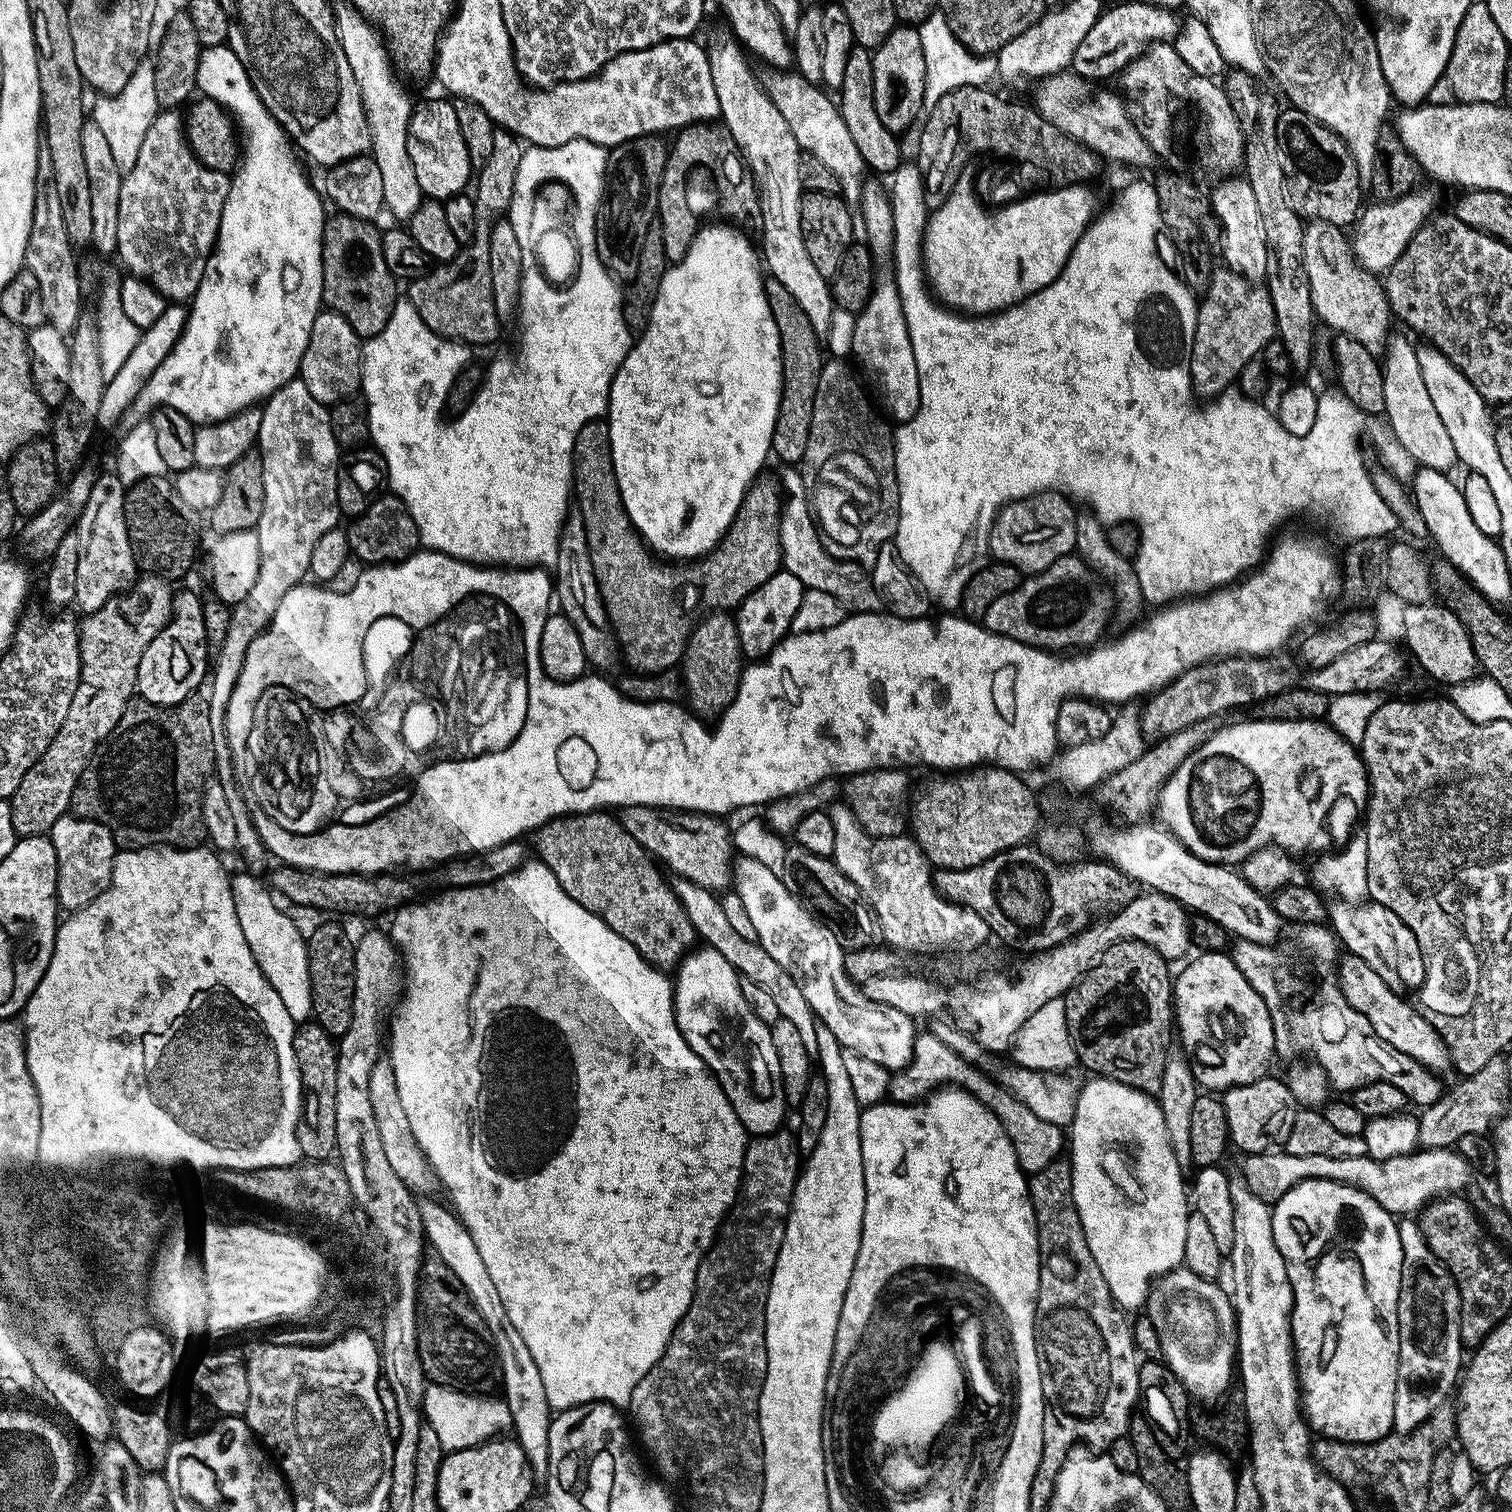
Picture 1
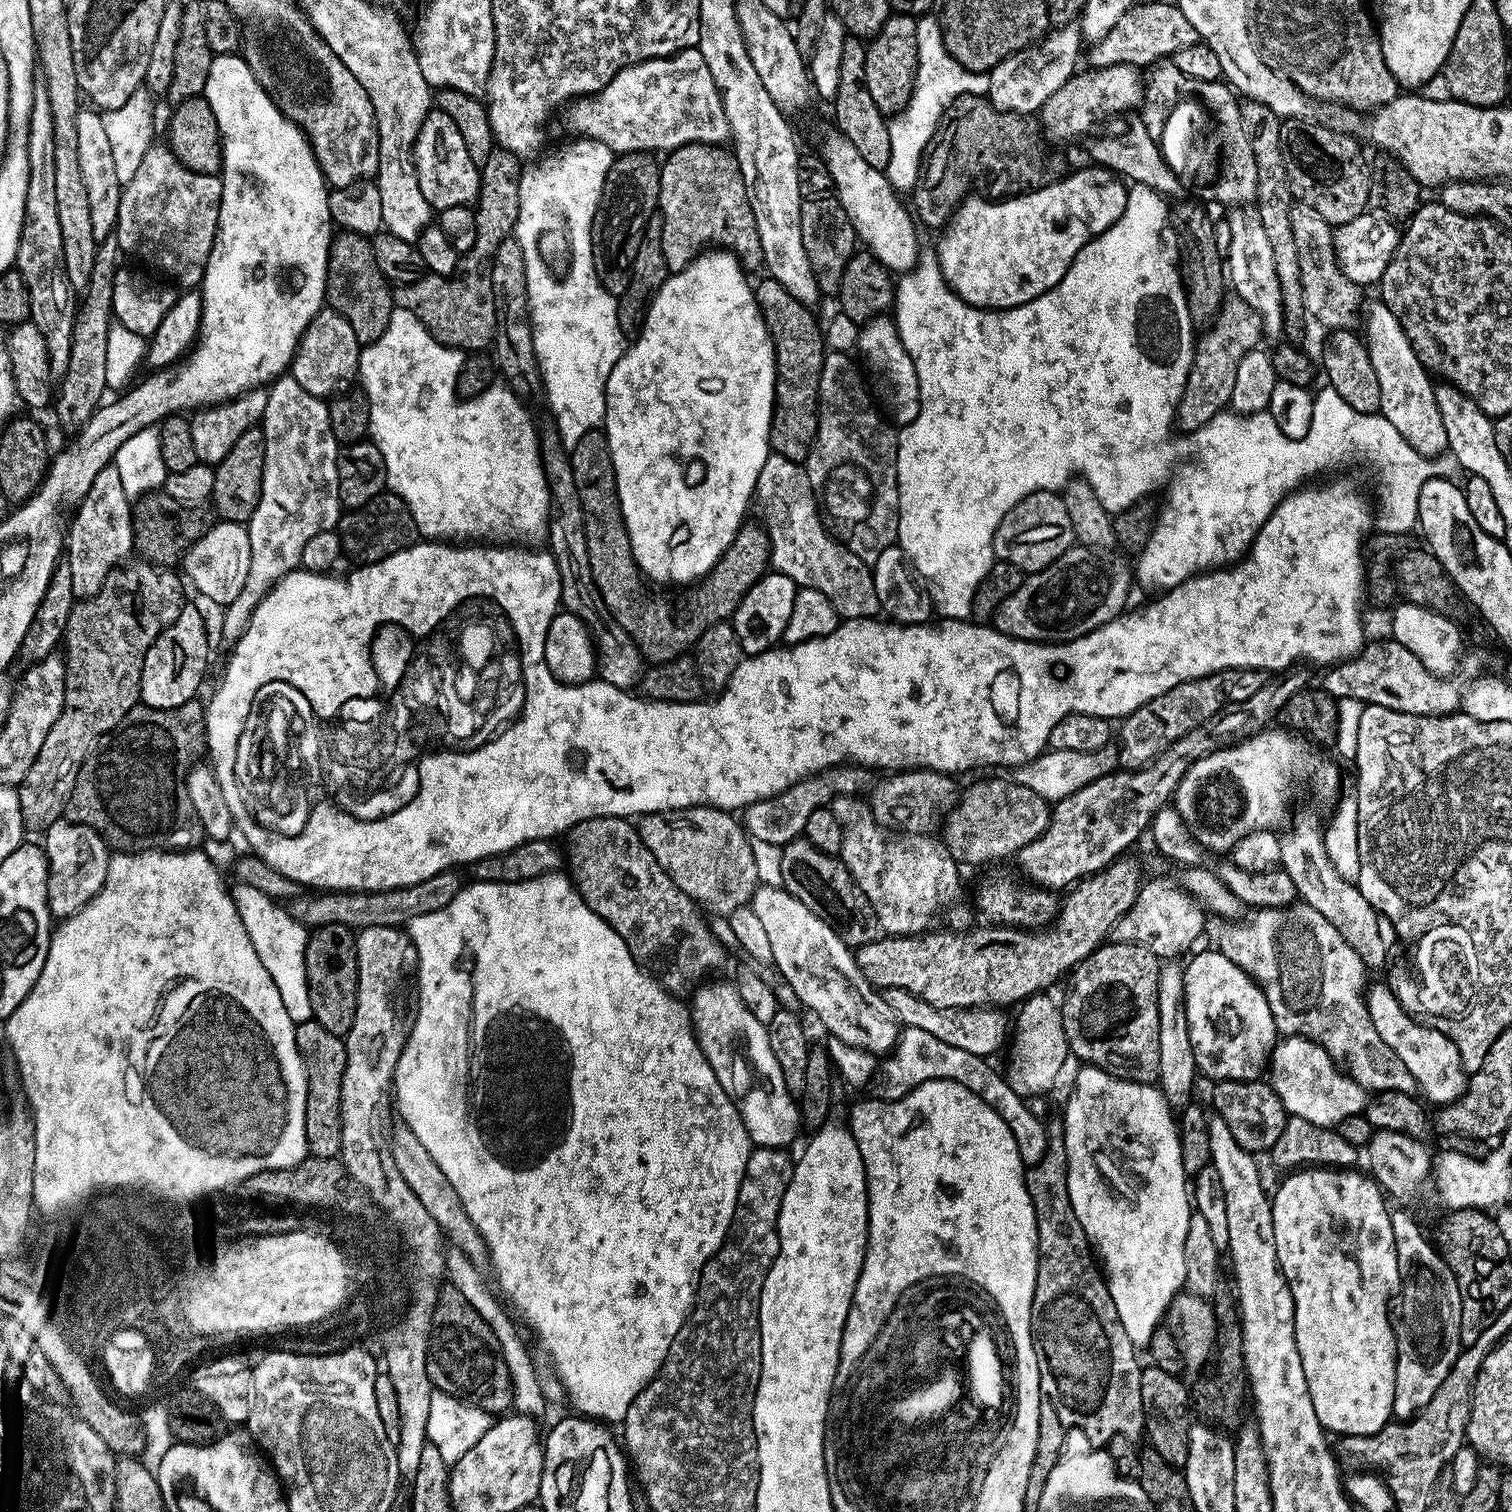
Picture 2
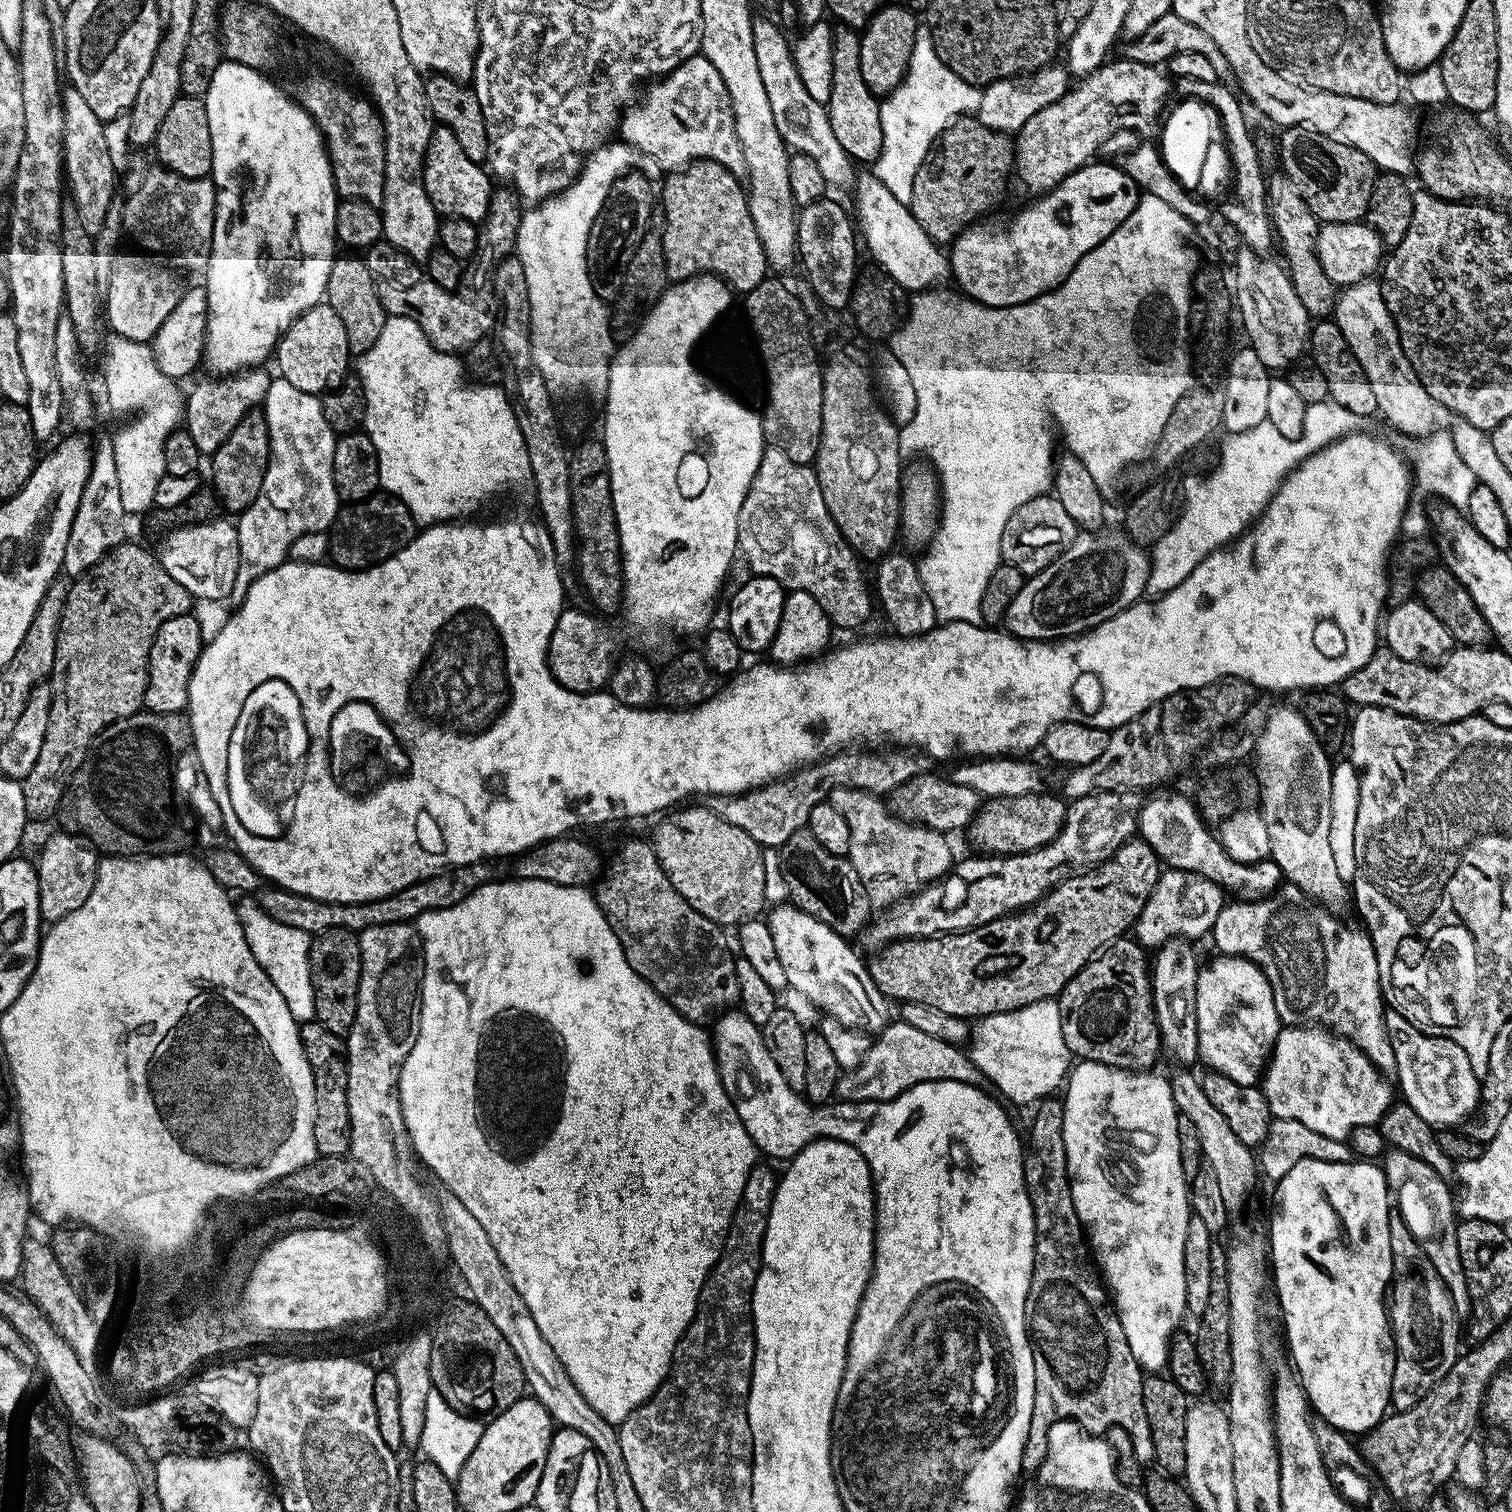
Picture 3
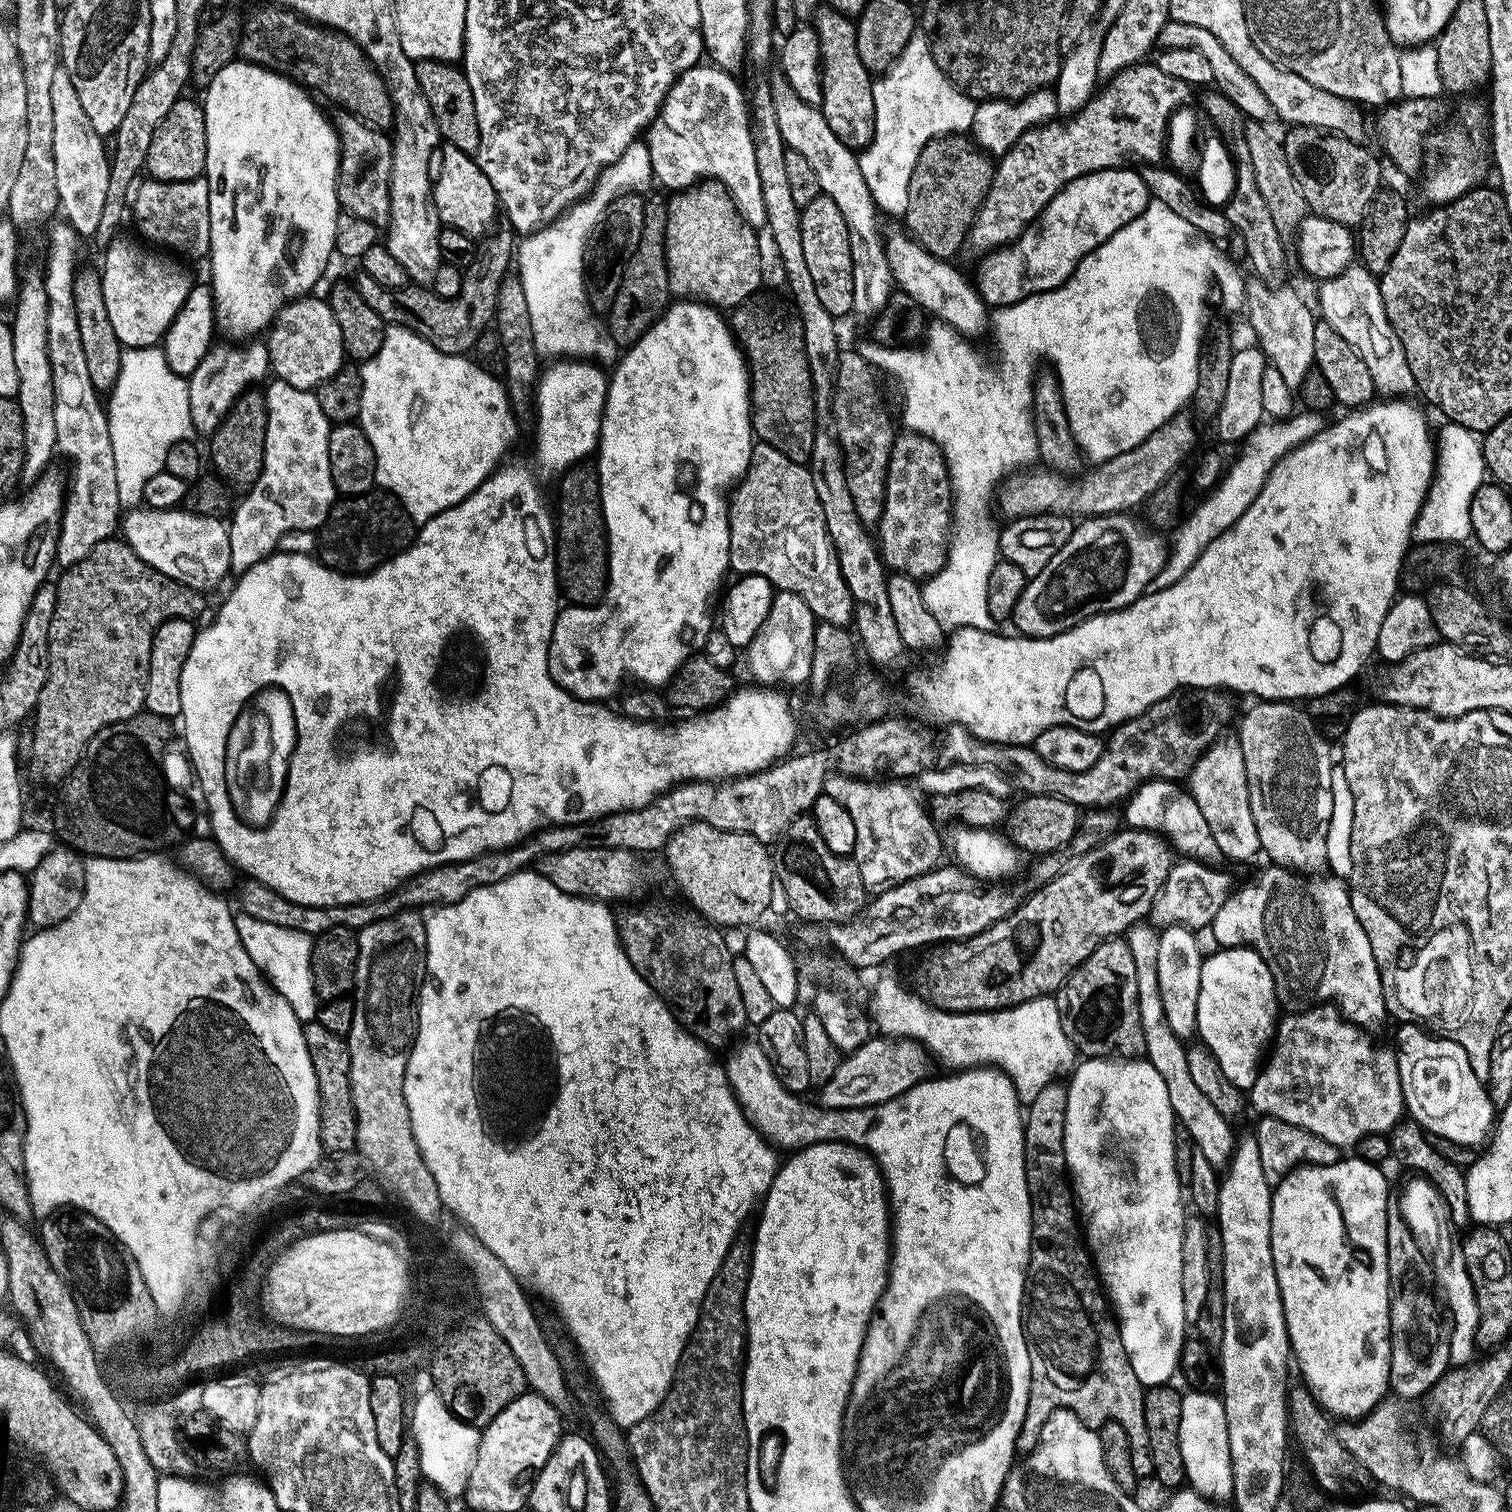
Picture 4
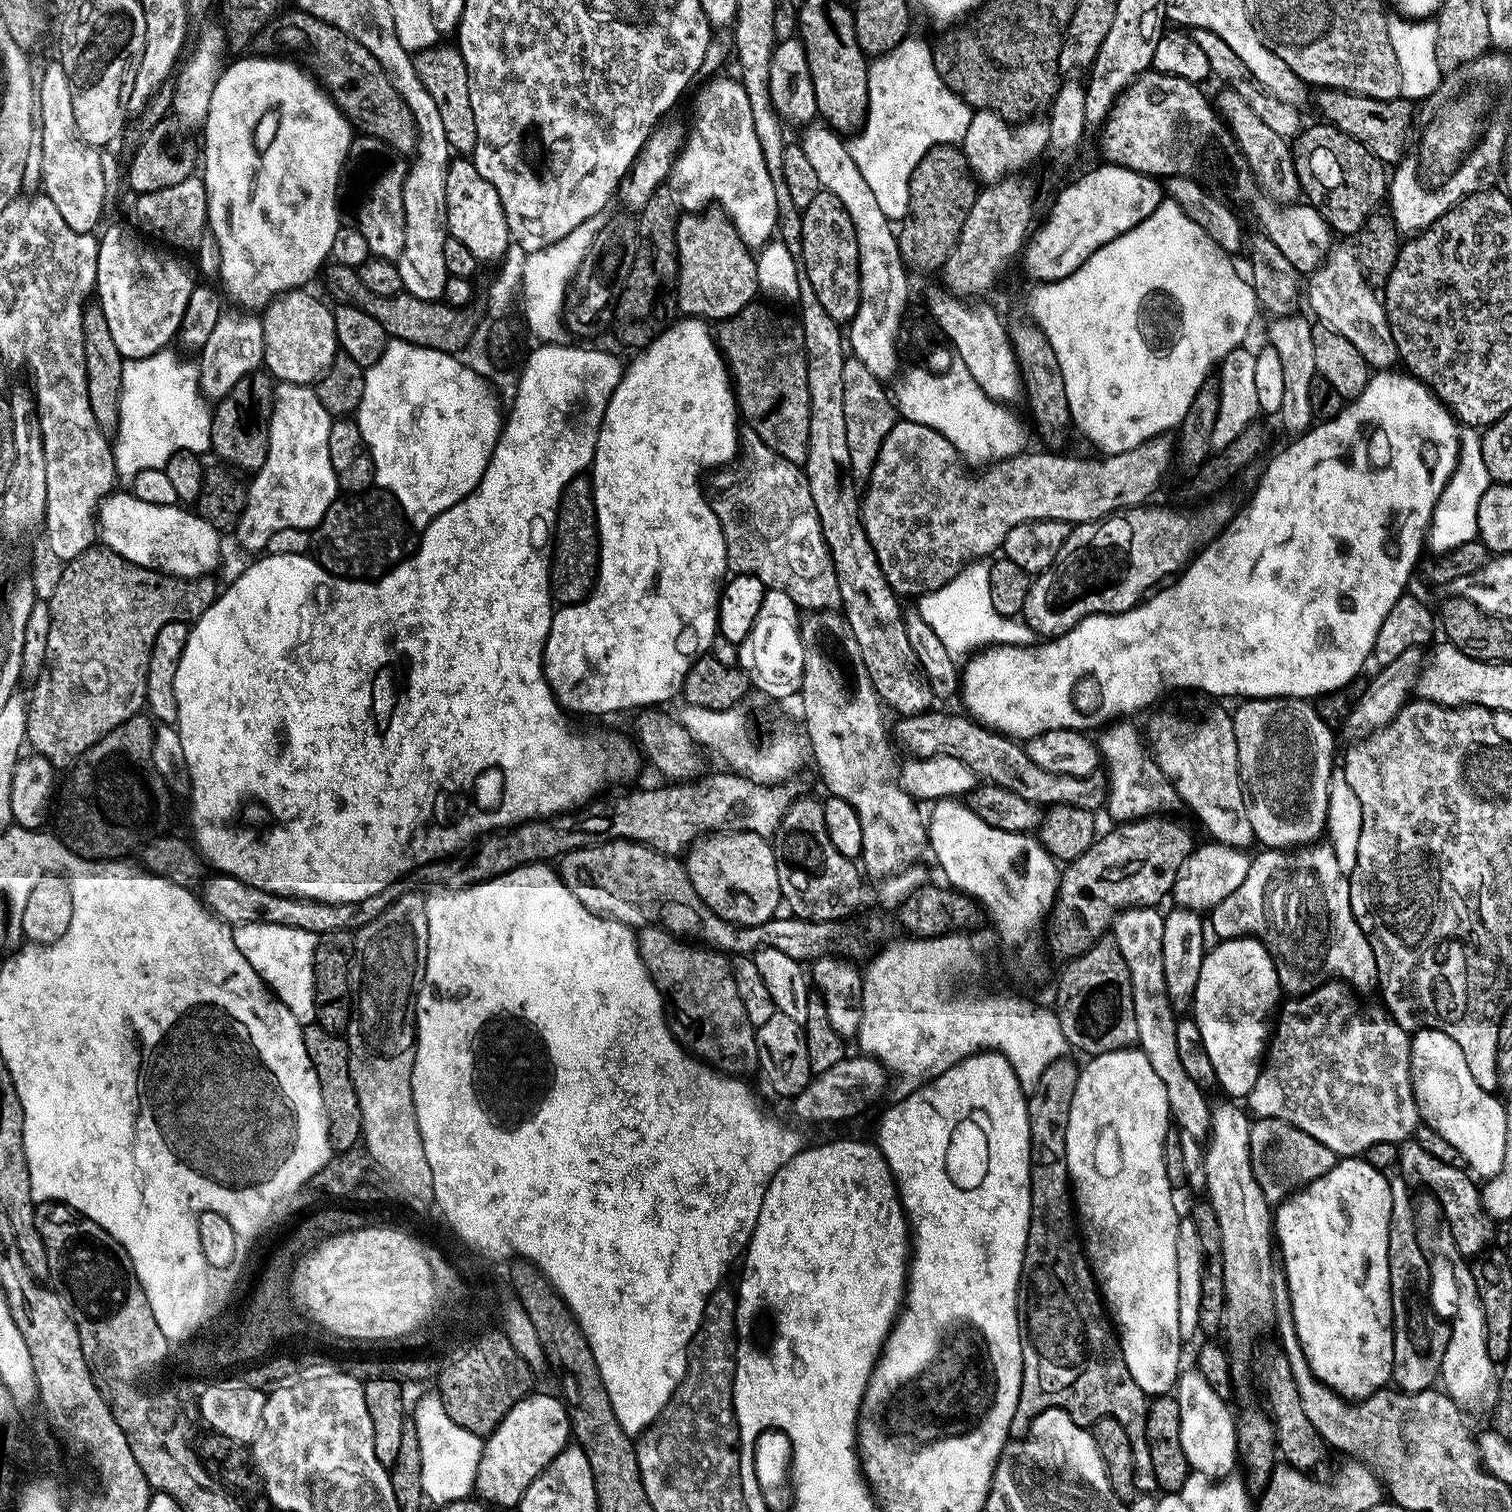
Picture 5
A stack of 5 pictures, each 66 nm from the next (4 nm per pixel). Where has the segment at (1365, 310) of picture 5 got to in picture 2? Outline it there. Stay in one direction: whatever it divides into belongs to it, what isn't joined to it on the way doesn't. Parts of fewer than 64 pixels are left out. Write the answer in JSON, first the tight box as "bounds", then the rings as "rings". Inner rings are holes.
{"bounds":[1362,303,1448,457],"rings":[[[1375,303],[1367,305],[1368,317],[1362,320],[1362,339],[1368,346],[1370,362],[1374,362],[1374,374],[1378,374],[1378,390],[1382,394],[1379,415],[1388,419],[1415,450],[1436,457],[1447,449],[1448,439],[1446,426],[1442,426],[1442,414],[1438,414],[1433,377],[1422,366],[1418,354],[1414,354],[1398,318],[1390,314],[1384,303]]]}

